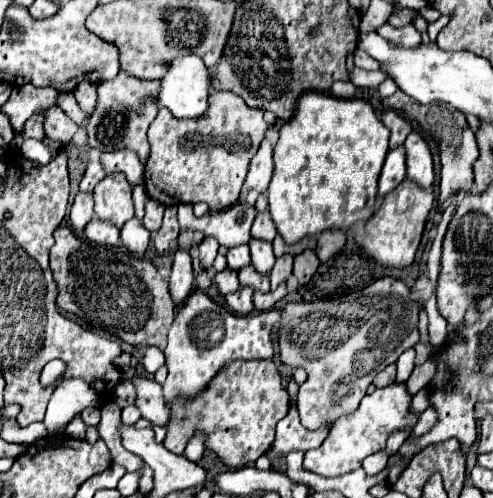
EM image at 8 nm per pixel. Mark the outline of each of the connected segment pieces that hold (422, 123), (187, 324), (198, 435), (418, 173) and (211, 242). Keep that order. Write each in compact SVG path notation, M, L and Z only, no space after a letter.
M397 90L393 96L383 100L385 108L391 108L399 114L403 114L409 120L417 120L419 128L427 134L439 140L439 152L441 152L441 190L439 190L439 206L453 196L455 192L467 192L469 186L473 184L473 162L477 160L477 142L473 136L473 130L469 128L465 114L459 112L457 108L437 102L437 104L417 104L411 100L405 92Z
M201 290L189 294L189 298L177 308L175 320L167 334L165 364L169 368L169 376L163 384L163 392L169 404L175 396L191 398L203 392L203 388L223 364L233 360L259 360L273 356L271 326L279 322L279 312L269 310L261 312L259 316L255 314L257 312L249 316L235 316L213 302Z
M195 432L193 436L191 436L191 440L187 442L187 448L185 448L185 452L183 452L183 456L187 458L187 460L191 460L191 462L201 462L203 460L203 454L205 454L205 436L203 436L203 432Z
M411 132L405 140L405 148L407 148L407 178L415 180L423 188L429 188L435 180L435 170L427 142L423 140L421 134Z
M205 236L203 240L201 240L201 244L199 244L199 260L201 260L201 264L211 272L211 264L213 264L213 260L215 260L215 256L217 256L217 248L219 248L219 244L217 244L217 240L213 238L213 236Z

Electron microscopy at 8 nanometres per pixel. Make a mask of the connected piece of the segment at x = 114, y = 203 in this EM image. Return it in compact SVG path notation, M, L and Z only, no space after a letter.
M107 174L93 190L95 196L95 214L99 218L111 220L121 228L127 220L133 218L133 186L123 174Z

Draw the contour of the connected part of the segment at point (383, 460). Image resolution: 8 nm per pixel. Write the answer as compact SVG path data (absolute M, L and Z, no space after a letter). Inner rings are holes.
M380 451L365 458L362 467L368 475L374 476L385 470L388 460L389 456L385 452Z

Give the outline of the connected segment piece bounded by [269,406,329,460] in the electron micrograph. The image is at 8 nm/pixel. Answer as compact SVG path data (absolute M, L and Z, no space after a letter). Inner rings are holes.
M291 406L289 414L277 424L277 438L273 448L269 450L269 458L275 460L279 454L289 454L291 450L307 450L307 448L319 448L323 440L327 438L329 430L305 430L299 422L297 408Z

